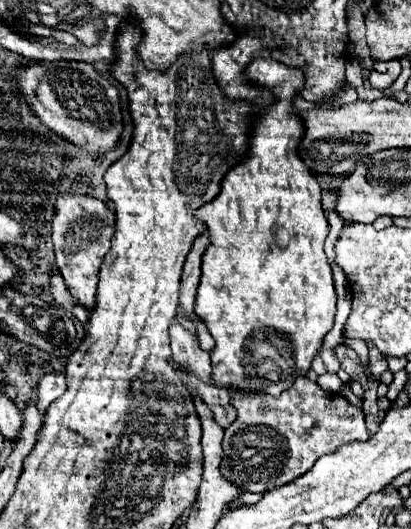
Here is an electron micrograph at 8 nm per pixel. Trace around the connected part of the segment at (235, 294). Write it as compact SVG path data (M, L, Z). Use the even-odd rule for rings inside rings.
M256 59L248 65L246 71L250 81L270 87L276 93L278 101L266 107L260 117L256 117L250 135L250 157L224 177L220 195L194 213L206 223L212 241L202 259L202 279L194 313L214 337L214 349L210 353L212 381L224 389L268 393L272 397L278 397L282 391L292 387L296 377L308 375L310 363L322 347L324 335L334 325L336 291L332 269L324 253L324 239L328 237L330 225L320 203L320 185L296 155L304 125L294 113L290 101L304 85L302 69L292 69L272 59ZM260 329L272 329L284 337L280 337L282 341L266 341L266 337L254 337L254 333L258 333Z

